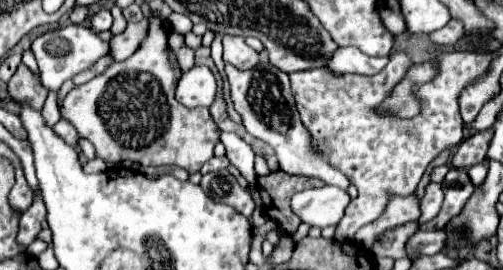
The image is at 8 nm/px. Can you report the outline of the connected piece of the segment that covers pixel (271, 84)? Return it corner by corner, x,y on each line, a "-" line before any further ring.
267,58
257,68
251,70
239,70
231,64
225,64
225,72
231,84
231,100
235,104
235,110
243,118
243,126
247,132
265,144
269,144
275,150
275,156
281,164
281,170
287,174
303,174
309,178
319,178
329,186
339,186
343,190
349,188
347,176
343,176
339,170
335,170
329,162
319,158
311,146
309,132
303,126
299,112
295,108
295,100
289,88
289,76
281,70
275,70
275,66
269,64

